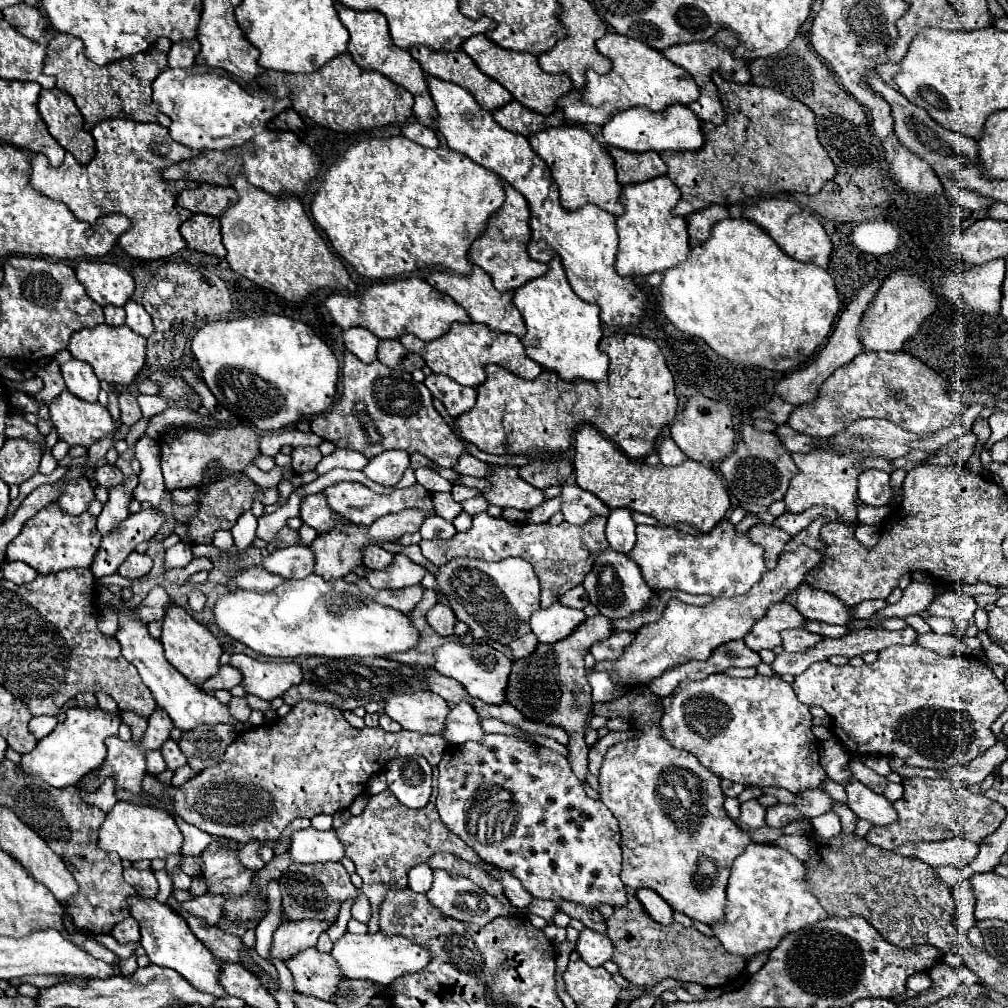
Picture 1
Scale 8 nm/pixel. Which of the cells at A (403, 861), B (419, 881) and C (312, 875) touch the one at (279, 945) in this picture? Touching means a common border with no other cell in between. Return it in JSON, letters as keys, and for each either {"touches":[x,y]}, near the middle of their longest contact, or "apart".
{"A":"apart","B":"apart","C":{"touches":[310,918]}}

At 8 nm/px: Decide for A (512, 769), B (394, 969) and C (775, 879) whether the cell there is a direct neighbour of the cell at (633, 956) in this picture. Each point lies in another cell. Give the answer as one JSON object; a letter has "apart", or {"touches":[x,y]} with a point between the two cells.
{"A":{"touches":[626,898]},"B":"apart","C":{"touches":[729,951]}}

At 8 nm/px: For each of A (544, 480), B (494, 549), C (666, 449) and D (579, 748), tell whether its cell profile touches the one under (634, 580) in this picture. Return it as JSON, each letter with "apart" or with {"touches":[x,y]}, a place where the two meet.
{"A":"apart","B":{"touches":[593,564]},"C":"apart","D":{"touches":[605,616]}}

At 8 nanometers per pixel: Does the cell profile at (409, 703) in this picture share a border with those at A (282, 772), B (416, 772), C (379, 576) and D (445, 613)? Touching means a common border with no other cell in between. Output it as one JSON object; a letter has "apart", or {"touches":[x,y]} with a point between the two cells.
{"A":{"touches":[421,733]},"B":"apart","C":"apart","D":"apart"}

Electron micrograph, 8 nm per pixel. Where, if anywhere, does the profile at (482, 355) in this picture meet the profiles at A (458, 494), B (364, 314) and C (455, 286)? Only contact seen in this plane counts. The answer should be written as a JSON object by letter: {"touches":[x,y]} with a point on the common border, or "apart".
{"A":"apart","B":{"touches":[438,337]},"C":{"touches":[497,330]}}

